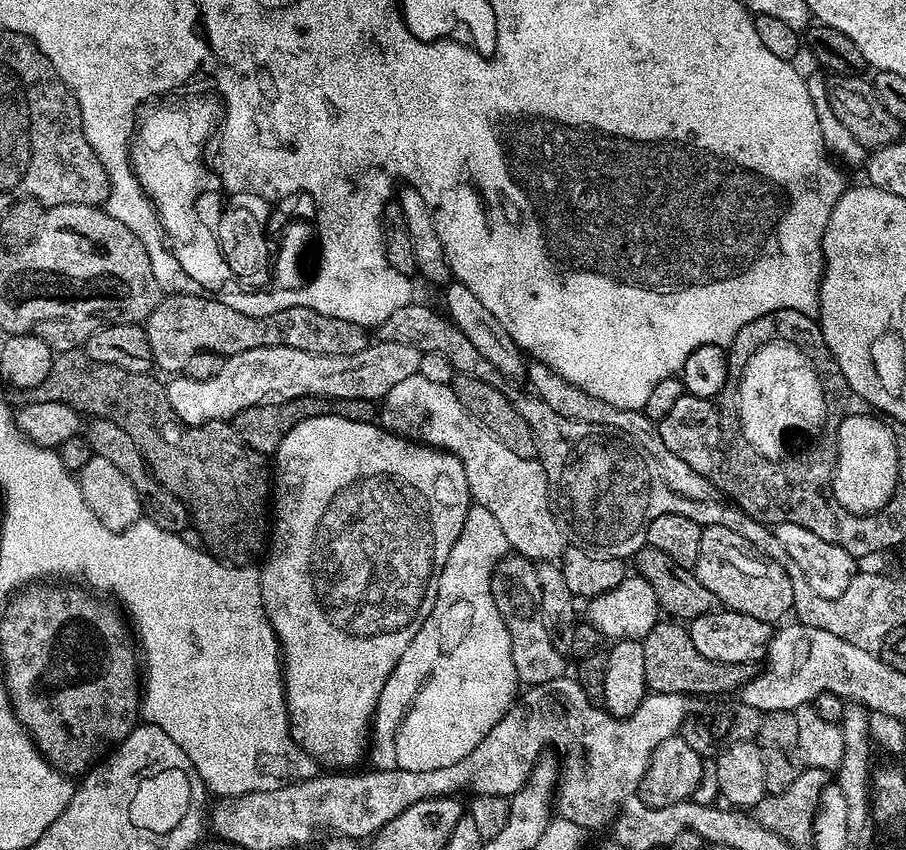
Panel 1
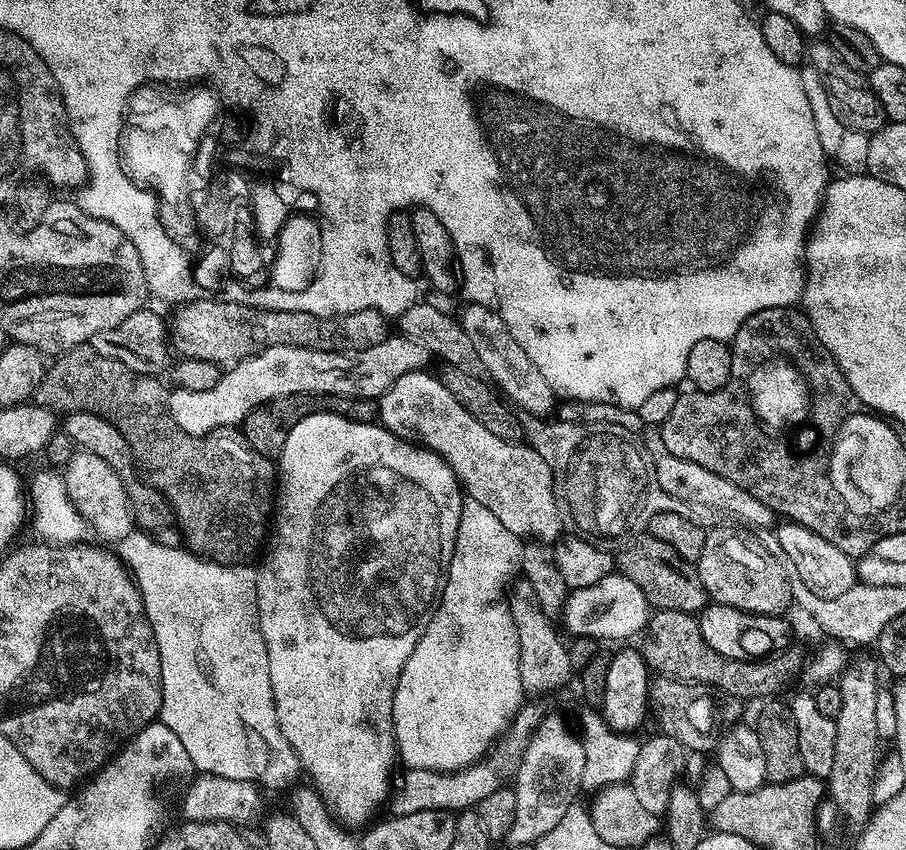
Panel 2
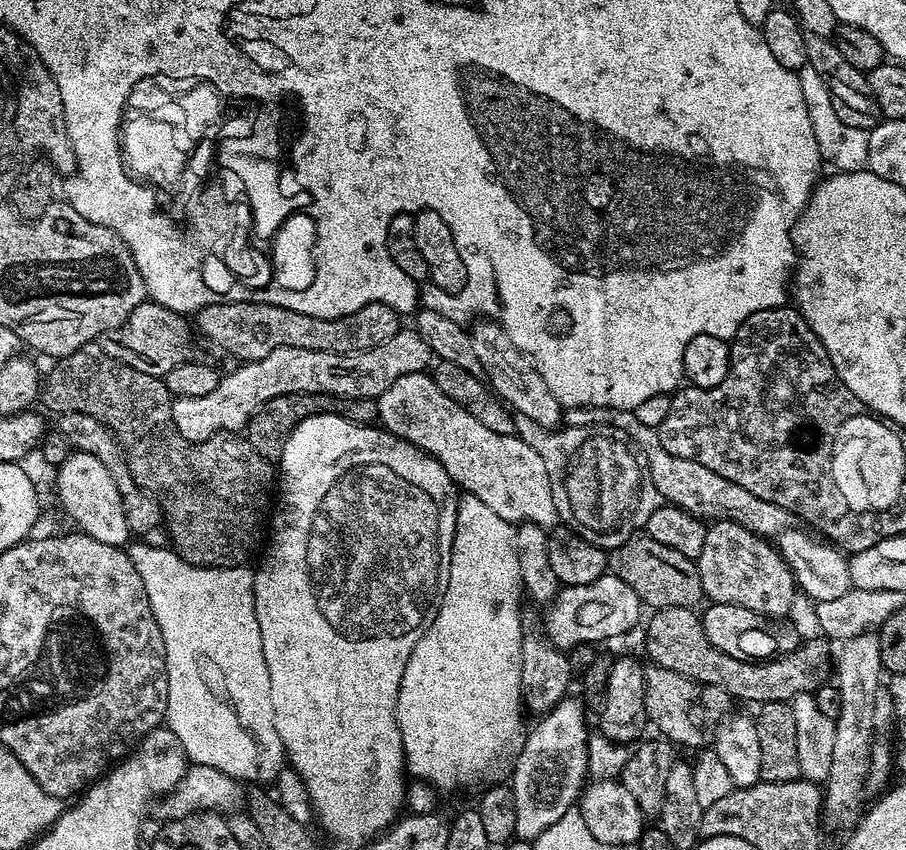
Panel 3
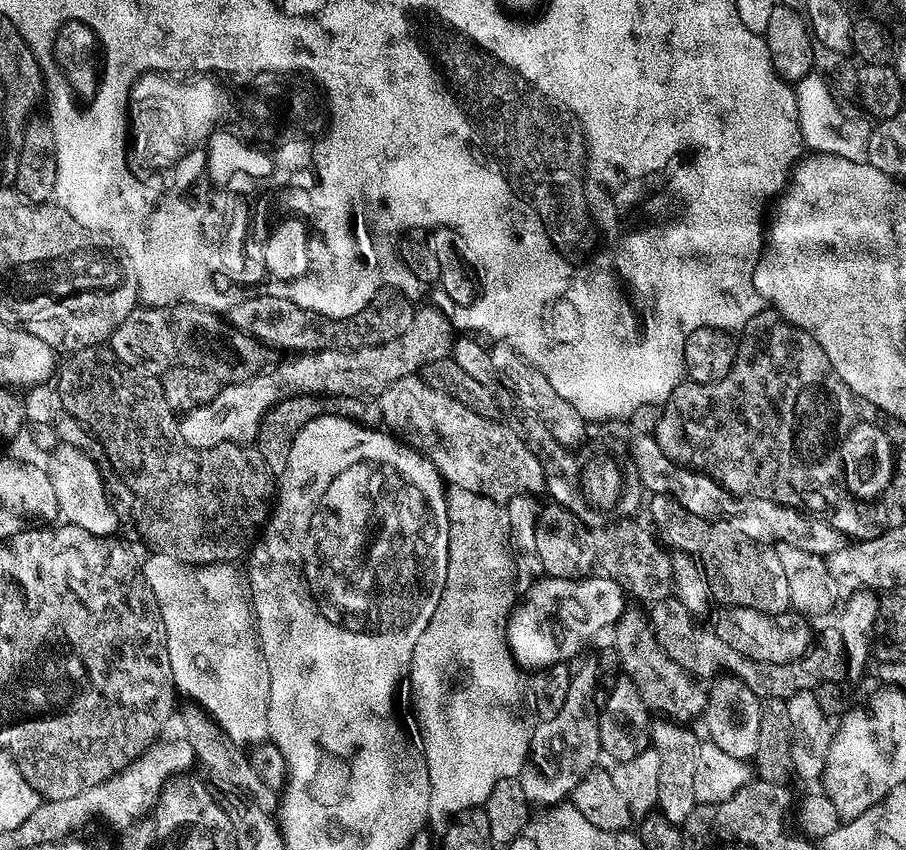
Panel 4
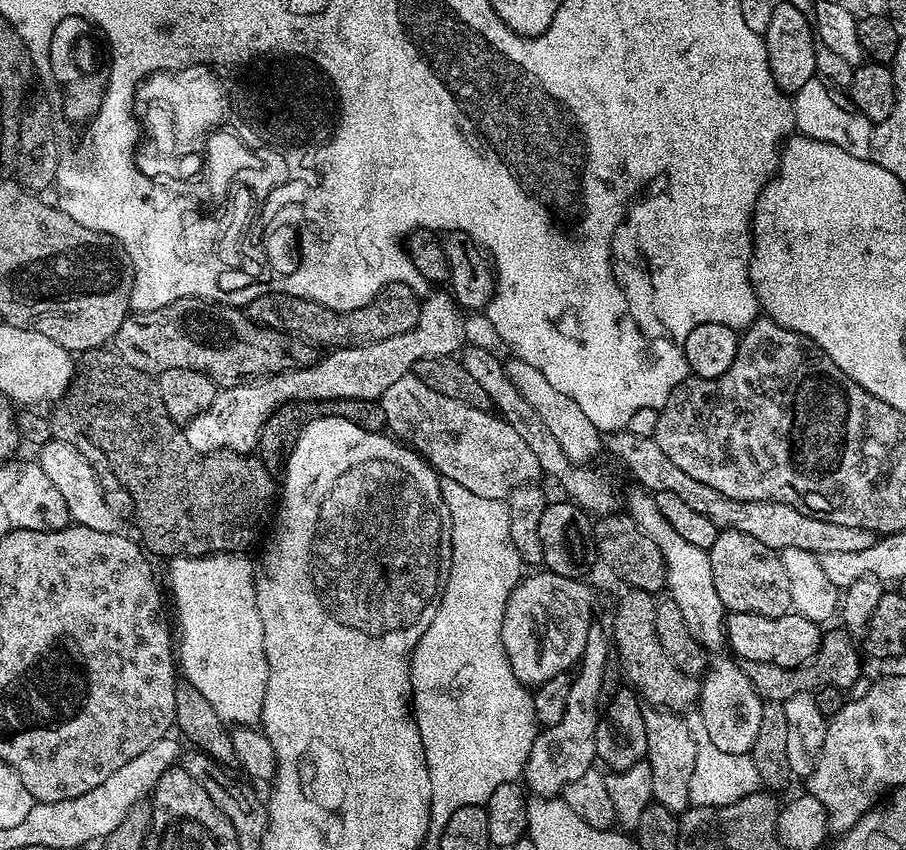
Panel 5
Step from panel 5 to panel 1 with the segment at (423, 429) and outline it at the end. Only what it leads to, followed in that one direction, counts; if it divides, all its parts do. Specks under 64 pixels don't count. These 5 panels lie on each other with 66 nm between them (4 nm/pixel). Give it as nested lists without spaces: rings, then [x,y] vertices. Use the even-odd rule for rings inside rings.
[[[417,374],[405,378],[386,393],[378,408],[379,423],[406,440],[414,440],[417,444],[426,444],[430,448],[438,448],[441,452],[457,456],[462,462],[462,470],[466,470],[469,497],[475,503],[486,506],[490,514],[494,514],[498,526],[502,526],[502,534],[506,534],[508,547],[513,553],[526,556],[533,562],[559,561],[563,557],[566,541],[560,523],[556,521],[556,516],[552,512],[552,502],[548,499],[548,479],[539,459],[522,458],[514,454],[514,450],[502,446],[502,442],[498,442],[492,431],[482,426],[482,422],[471,416],[466,406],[462,406],[462,402],[458,402],[451,386],[447,383],[439,384],[438,381],[424,375]]]

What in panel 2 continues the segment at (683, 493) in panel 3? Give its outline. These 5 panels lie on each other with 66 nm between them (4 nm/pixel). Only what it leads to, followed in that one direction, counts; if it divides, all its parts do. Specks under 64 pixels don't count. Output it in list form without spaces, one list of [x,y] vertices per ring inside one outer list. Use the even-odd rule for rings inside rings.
[[[569,400],[563,401],[560,412],[558,408],[559,419],[566,422],[574,422],[575,424],[603,424],[610,428],[623,430],[625,433],[640,432],[640,436],[644,439],[642,443],[643,451],[646,453],[650,467],[658,478],[658,486],[662,486],[662,490],[666,490],[666,494],[670,494],[674,498],[678,498],[687,504],[701,504],[702,506],[714,506],[717,514],[724,512],[728,516],[733,516],[736,520],[742,520],[746,524],[756,524],[757,529],[769,527],[774,520],[774,513],[769,510],[762,502],[758,502],[758,498],[754,498],[752,494],[742,490],[740,486],[734,486],[734,482],[726,482],[726,478],[722,478],[718,474],[714,474],[710,470],[706,470],[706,466],[698,466],[698,462],[690,462],[686,458],[678,458],[674,454],[670,454],[670,450],[666,450],[666,442],[660,437],[660,428],[650,424],[644,424],[642,418],[636,410],[631,408],[616,408],[613,404],[606,402],[590,402],[589,400]]]

